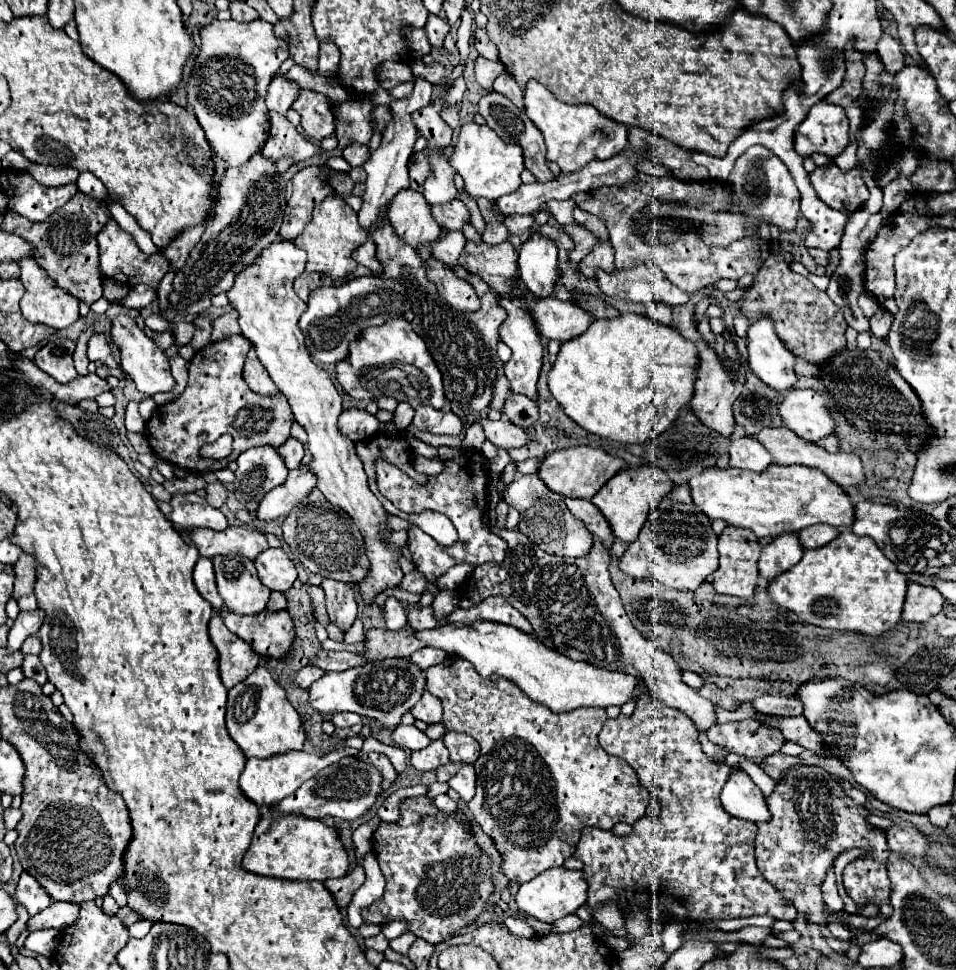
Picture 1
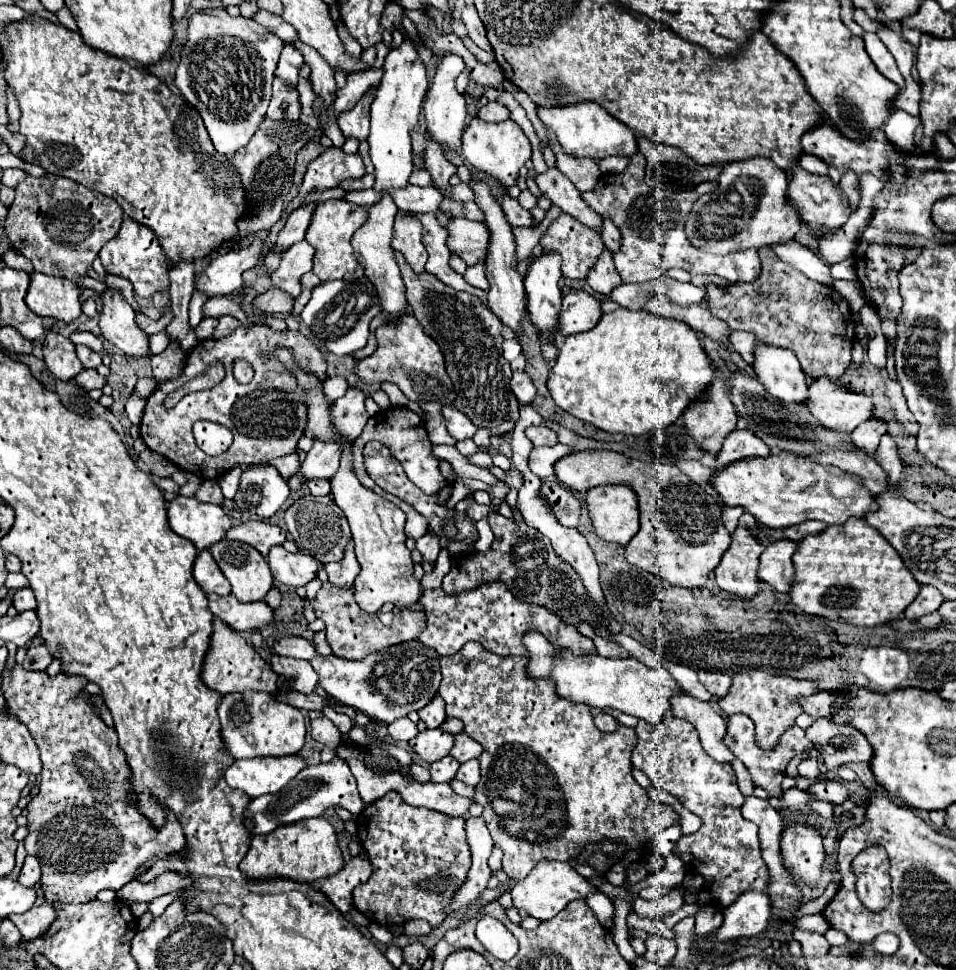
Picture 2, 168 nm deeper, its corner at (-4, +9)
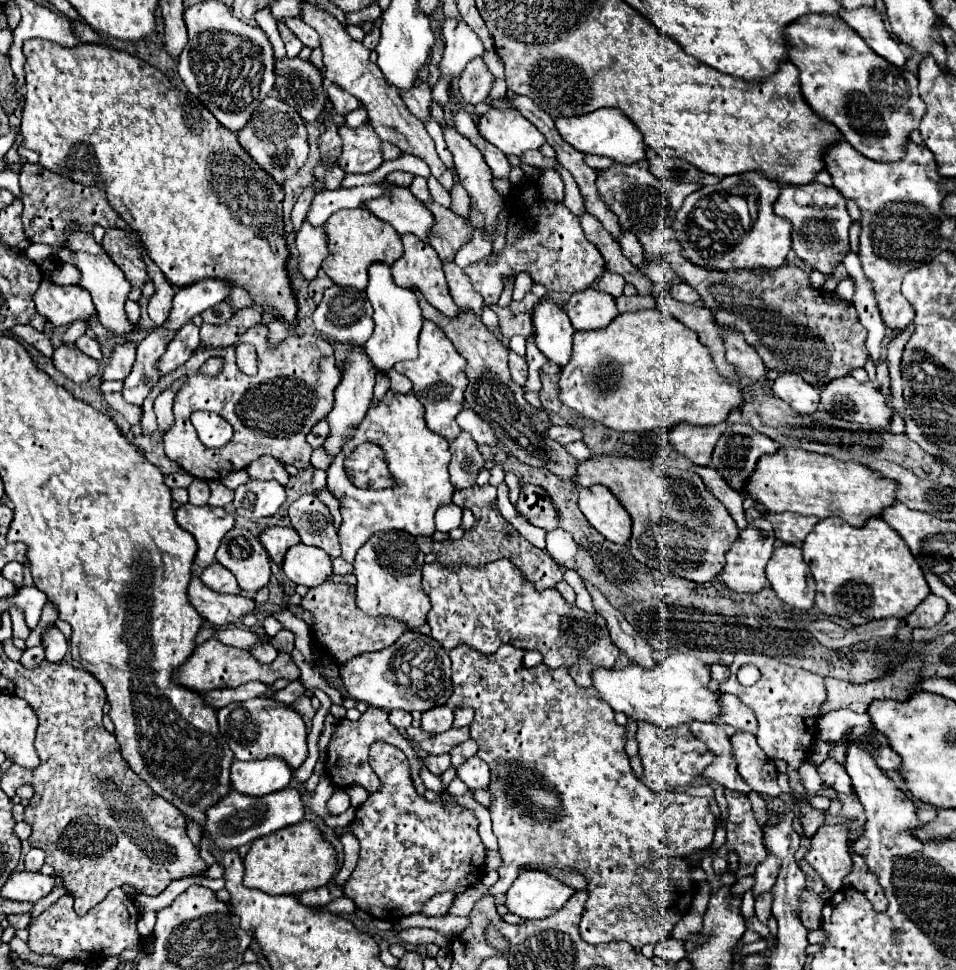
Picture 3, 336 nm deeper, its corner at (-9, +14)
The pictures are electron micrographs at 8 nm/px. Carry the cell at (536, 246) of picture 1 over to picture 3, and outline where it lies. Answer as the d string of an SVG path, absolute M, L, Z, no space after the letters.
M542 302L532 314L536 326L536 346L554 364L564 368L572 352L574 328L568 314L554 302Z

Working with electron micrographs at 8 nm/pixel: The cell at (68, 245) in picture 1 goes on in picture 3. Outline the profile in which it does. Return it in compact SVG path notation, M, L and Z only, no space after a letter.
M26 162L20 172L20 188L22 188L22 202L24 202L24 230L32 242L50 244L50 246L64 246L68 226L86 226L94 228L100 224L102 228L116 228L118 216L106 200L106 192L100 188L88 188L78 182L72 182L66 176L48 172L40 164Z

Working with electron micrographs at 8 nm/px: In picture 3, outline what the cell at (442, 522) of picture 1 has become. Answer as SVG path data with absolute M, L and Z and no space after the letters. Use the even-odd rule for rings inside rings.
M388 390L384 394L384 398L378 402L378 406L370 408L362 420L362 424L356 426L356 432L348 438L348 442L344 444L342 452L336 454L334 462L330 464L330 468L326 470L328 476L328 490L334 494L334 498L340 502L340 512L342 512L342 526L340 526L340 546L342 546L342 558L346 562L354 562L354 556L358 552L358 548L376 532L386 532L386 530L404 530L412 536L432 536L434 534L434 514L440 506L450 504L452 502L452 494L454 488L450 484L450 475L448 466L450 464L450 449L448 440L444 440L442 436L436 436L434 432L430 432L424 424L424 406L418 402L418 398L408 392L408 394L398 394ZM364 442L372 442L376 446L380 446L384 450L384 462L388 464L388 472L394 480L394 484L390 488L384 490L360 490L356 488L346 472L344 472L344 458L346 454L350 454L356 446L364 444Z

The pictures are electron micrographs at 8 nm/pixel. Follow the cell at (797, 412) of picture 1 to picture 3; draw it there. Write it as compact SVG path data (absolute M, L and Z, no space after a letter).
M867 355L865 370L868 373L868 380L866 382L856 382L852 376L844 376L844 378L836 378L832 380L824 390L822 390L822 406L824 410L832 412L834 416L848 420L848 422L858 422L858 424L870 424L876 428L890 428L892 416L894 416L894 408L886 404L884 394L875 388L876 381L876 364L872 362L870 356Z

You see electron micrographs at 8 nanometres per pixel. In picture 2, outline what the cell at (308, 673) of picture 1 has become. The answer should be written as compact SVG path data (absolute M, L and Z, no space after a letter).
M275 655L269 659L269 665L277 675L281 675L285 681L291 683L289 687L293 691L313 693L313 689L317 687L317 673L313 671L309 661Z

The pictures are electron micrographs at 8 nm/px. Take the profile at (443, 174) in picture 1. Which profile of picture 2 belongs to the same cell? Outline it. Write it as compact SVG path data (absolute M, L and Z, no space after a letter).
M453 53L443 55L439 69L437 69L437 75L429 85L427 99L425 99L425 105L423 105L425 121L427 121L427 135L443 151L453 151L453 153L461 153L461 133L463 133L465 123L467 123L467 101L455 89L455 79L463 71L463 67L465 67L465 61L459 55L453 55Z

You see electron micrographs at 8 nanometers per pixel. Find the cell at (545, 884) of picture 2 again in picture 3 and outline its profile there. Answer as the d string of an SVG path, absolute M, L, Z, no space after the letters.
M524 872L520 874L506 892L506 908L508 912L530 920L530 918L546 918L558 912L574 890L548 874L542 872Z

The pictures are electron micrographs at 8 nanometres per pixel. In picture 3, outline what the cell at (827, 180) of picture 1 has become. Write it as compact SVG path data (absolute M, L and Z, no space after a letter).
M806 184L806 186L786 186L782 188L778 200L774 202L776 216L786 218L792 222L792 250L796 256L806 262L812 270L830 276L834 268L844 260L848 254L848 228L852 224L846 200L840 196L836 188L820 186L820 184Z

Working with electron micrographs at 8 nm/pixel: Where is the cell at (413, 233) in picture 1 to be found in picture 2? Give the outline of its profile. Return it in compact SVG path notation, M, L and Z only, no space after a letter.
M399 211L395 217L395 231L391 247L401 251L407 259L407 263L421 273L427 261L427 251L423 245L423 225L413 213Z

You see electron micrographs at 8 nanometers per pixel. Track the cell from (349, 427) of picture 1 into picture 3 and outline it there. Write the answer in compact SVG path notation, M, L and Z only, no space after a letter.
M352 344L344 364L344 376L342 376L342 382L336 386L334 390L334 396L336 396L336 402L334 402L334 408L332 412L328 414L328 424L330 424L330 436L328 440L324 442L324 448L328 450L328 454L334 458L342 444L348 440L348 436L354 432L354 426L360 424L360 420L364 418L364 412L370 408L370 400L372 400L372 388L374 388L374 378L376 378L376 370L374 366L370 364L366 352L364 352L364 346L360 344Z

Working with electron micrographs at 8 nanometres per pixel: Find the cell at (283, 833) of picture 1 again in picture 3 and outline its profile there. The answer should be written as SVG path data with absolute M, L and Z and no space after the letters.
M308 820L254 840L248 854L244 856L244 886L262 890L272 896L300 894L312 888L320 888L334 876L334 872L336 852Z

